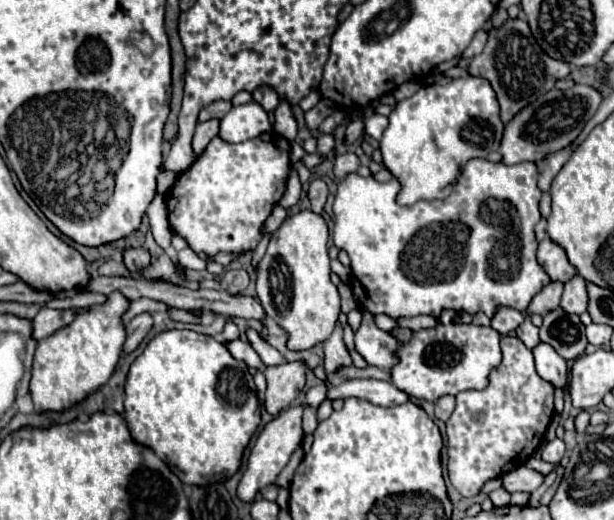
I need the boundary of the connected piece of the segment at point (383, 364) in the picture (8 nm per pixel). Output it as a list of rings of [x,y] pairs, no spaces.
[[[363,312],[361,328],[355,334],[355,348],[365,358],[367,364],[391,370],[399,358],[395,358],[395,350],[399,350],[399,340],[385,330],[379,330],[373,322],[373,316]]]

